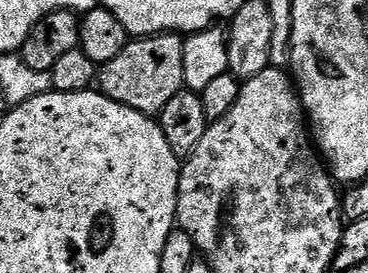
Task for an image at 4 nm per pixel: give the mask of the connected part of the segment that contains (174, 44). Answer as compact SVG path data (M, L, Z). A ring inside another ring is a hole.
M154 34L151 38L136 38L129 40L126 48L114 56L105 66L98 70L98 89L101 94L118 104L126 104L126 108L134 108L134 112L142 112L149 116L158 116L162 108L172 97L178 96L178 92L184 89L184 77L182 76L182 52L184 51L184 38L174 34Z

